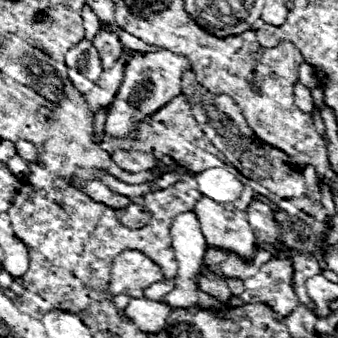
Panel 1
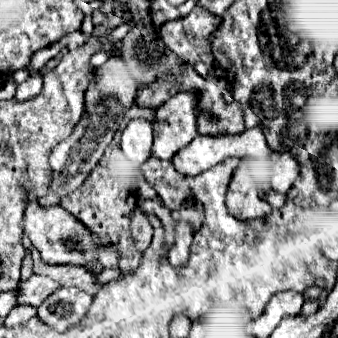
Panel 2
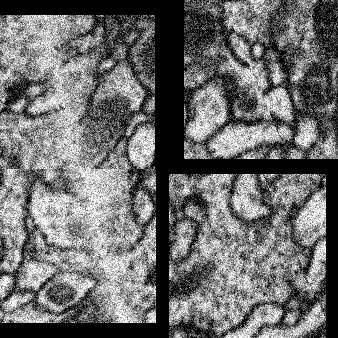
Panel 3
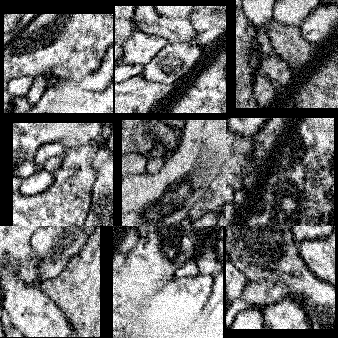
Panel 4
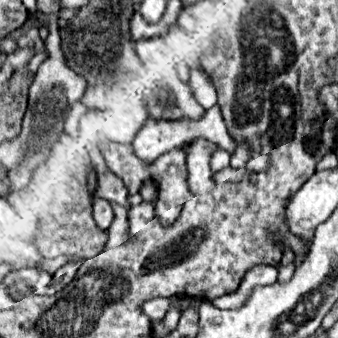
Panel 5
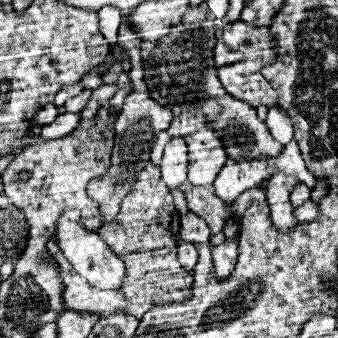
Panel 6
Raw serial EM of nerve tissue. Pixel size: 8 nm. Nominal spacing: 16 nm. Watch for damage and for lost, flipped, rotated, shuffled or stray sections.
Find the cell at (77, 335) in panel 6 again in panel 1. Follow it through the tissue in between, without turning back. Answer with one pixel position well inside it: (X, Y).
(107, 44)

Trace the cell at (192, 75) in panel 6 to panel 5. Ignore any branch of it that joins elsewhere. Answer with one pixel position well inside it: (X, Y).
(99, 46)

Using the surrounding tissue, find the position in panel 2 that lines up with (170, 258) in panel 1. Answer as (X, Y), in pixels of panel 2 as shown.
(222, 166)

